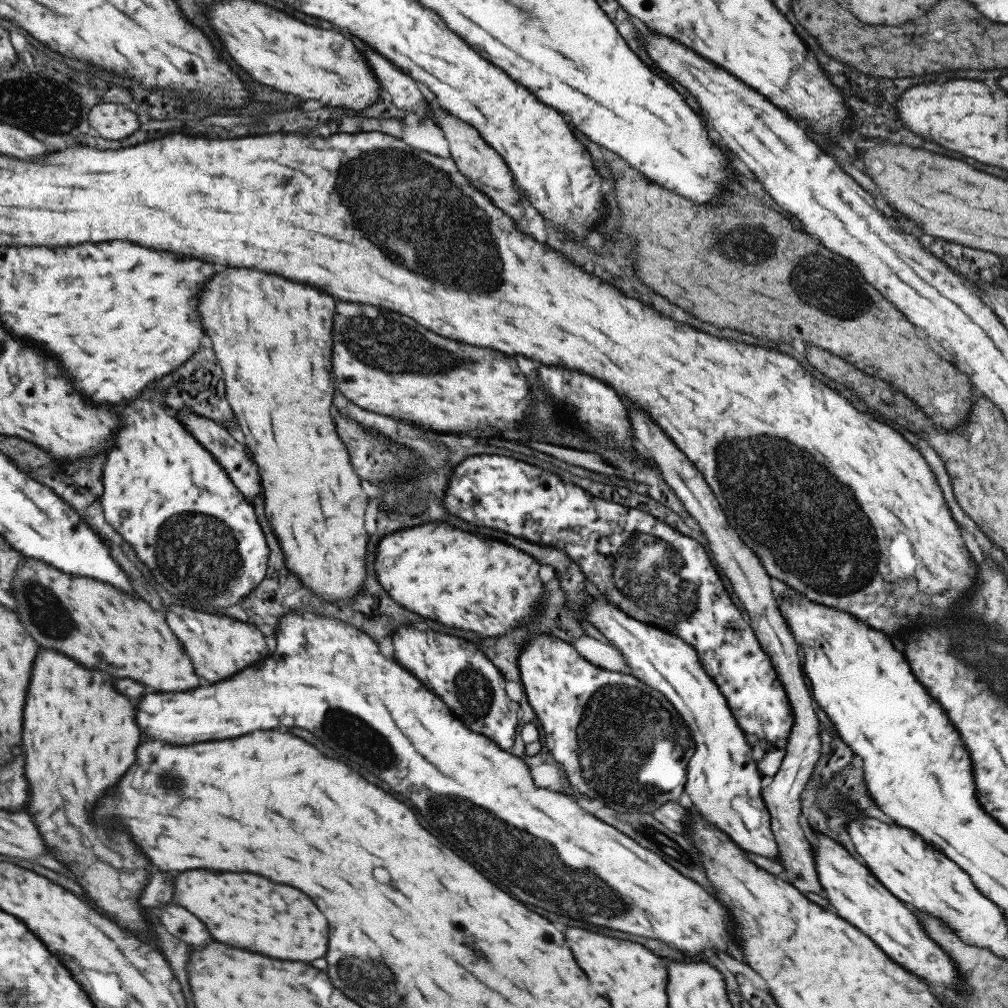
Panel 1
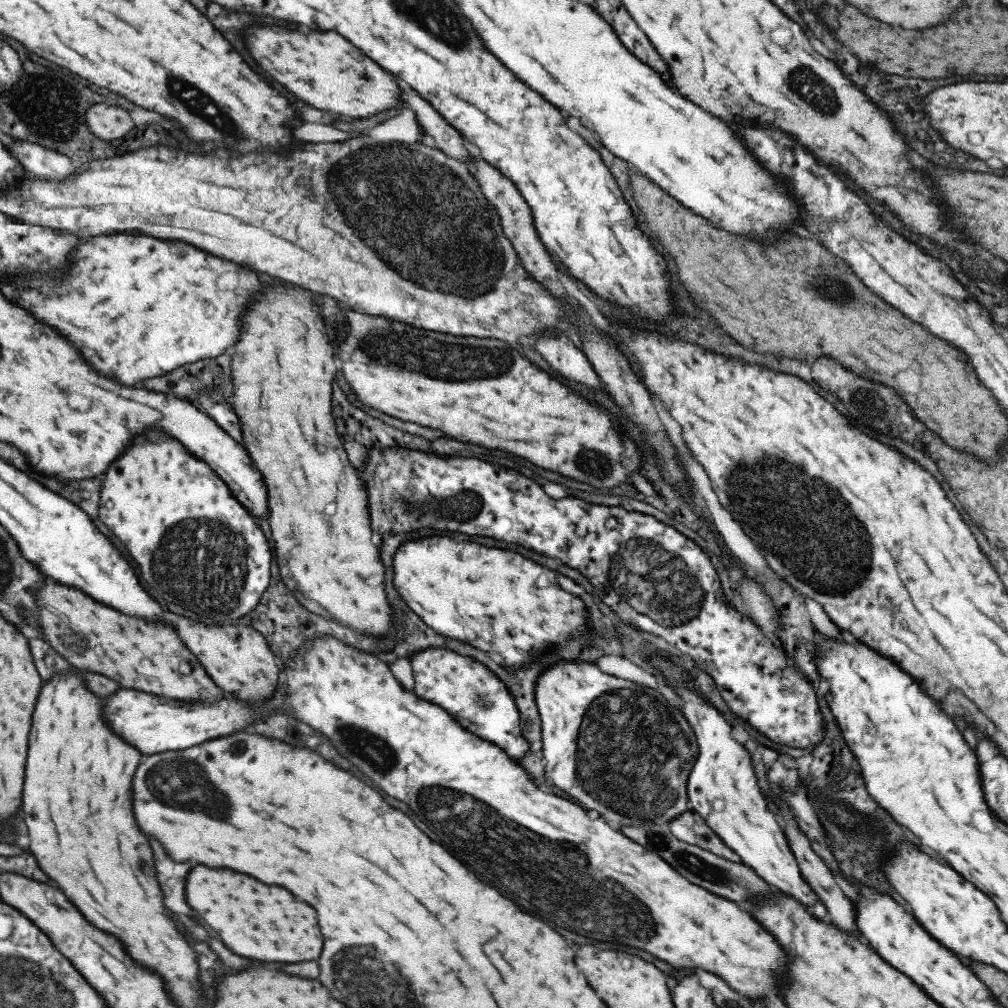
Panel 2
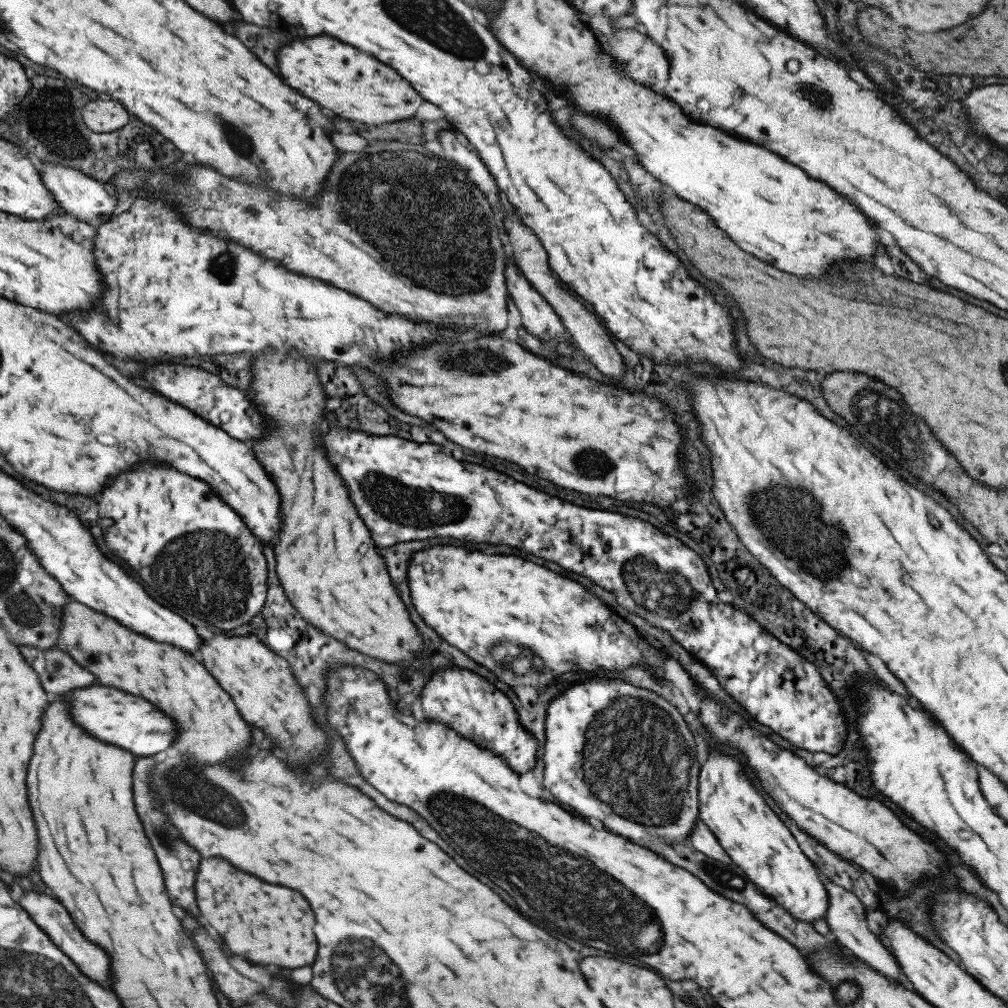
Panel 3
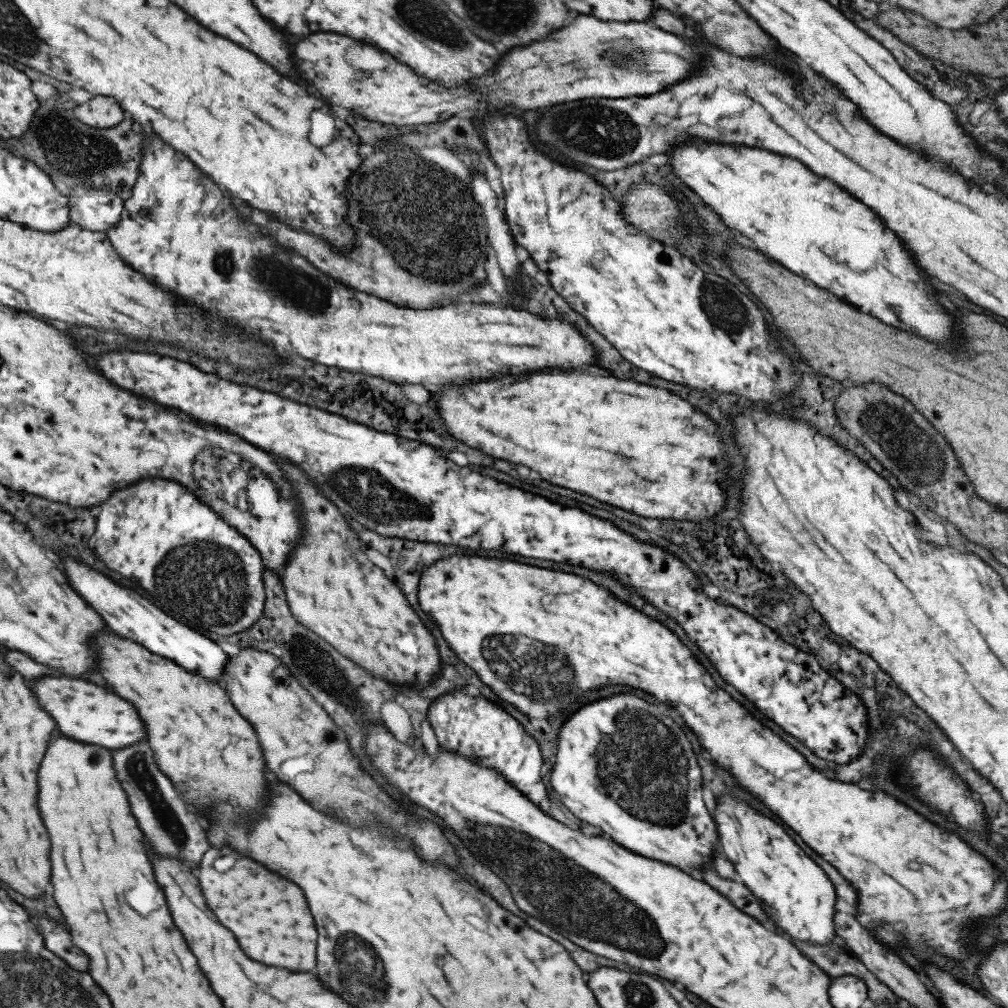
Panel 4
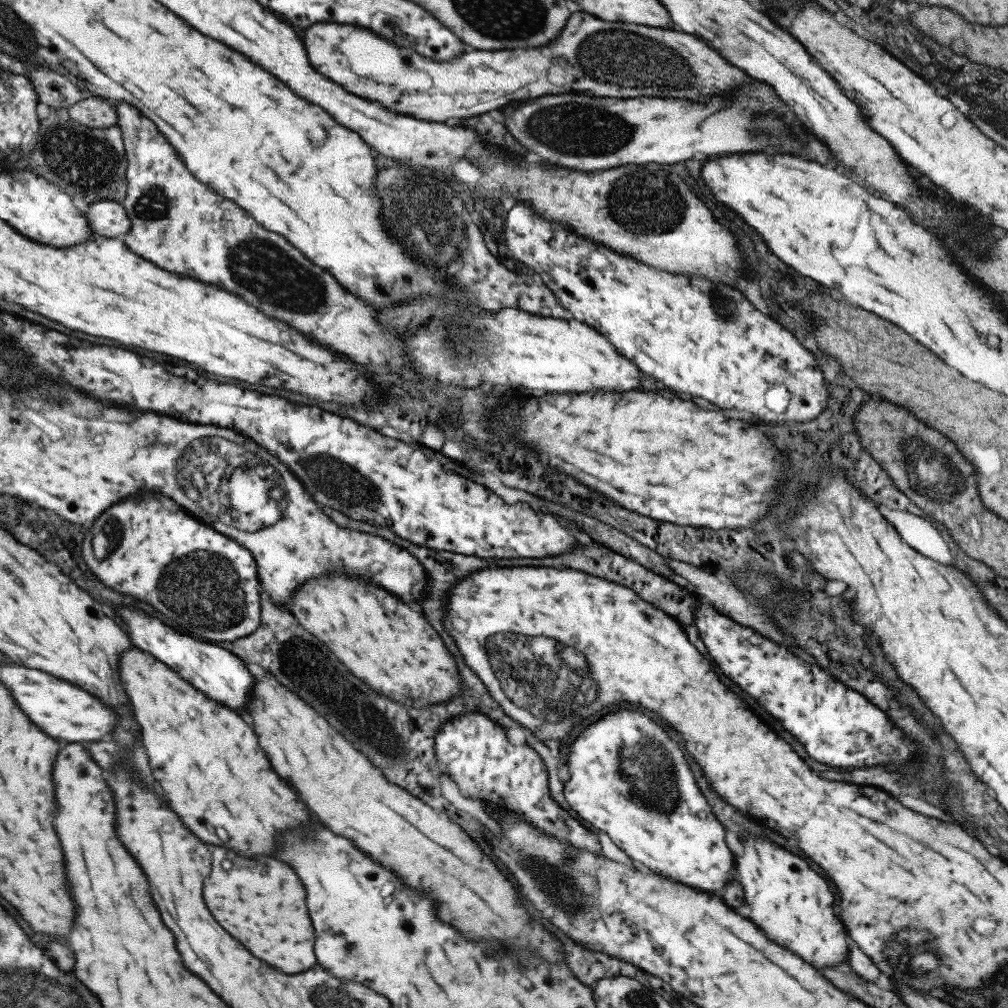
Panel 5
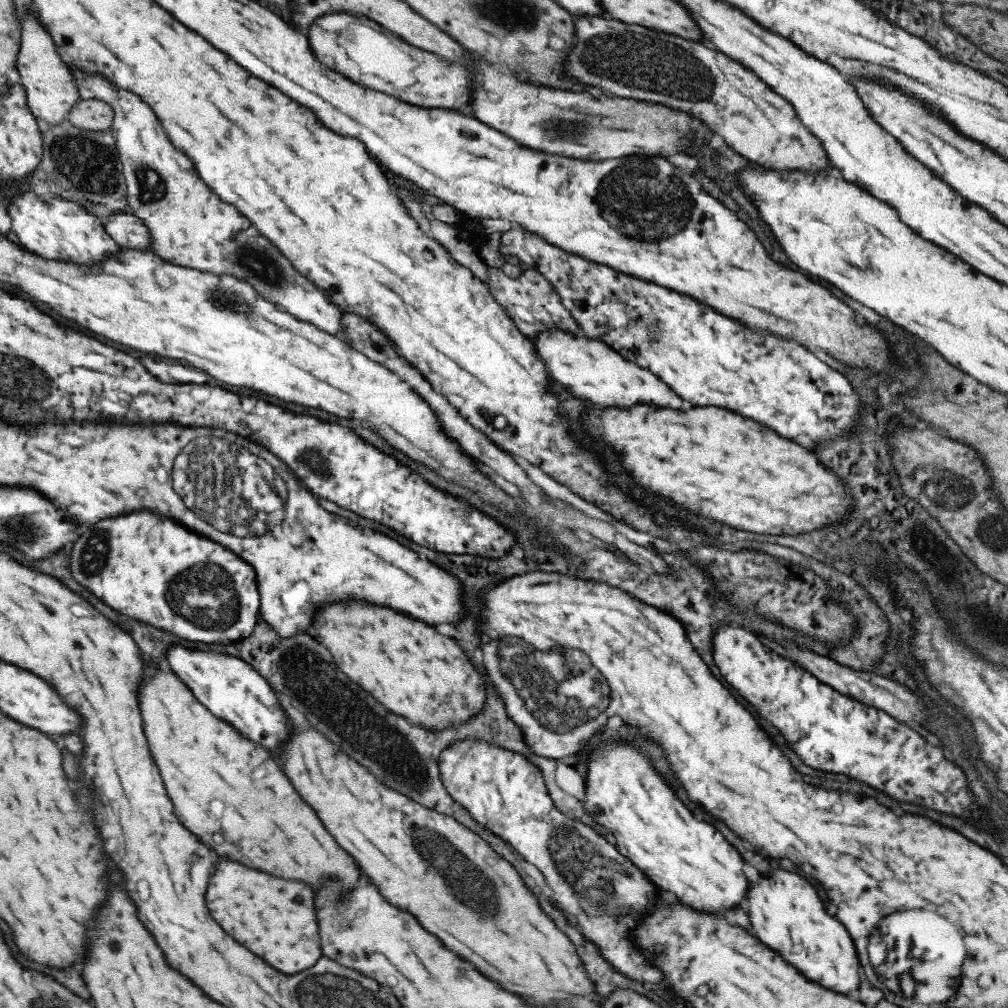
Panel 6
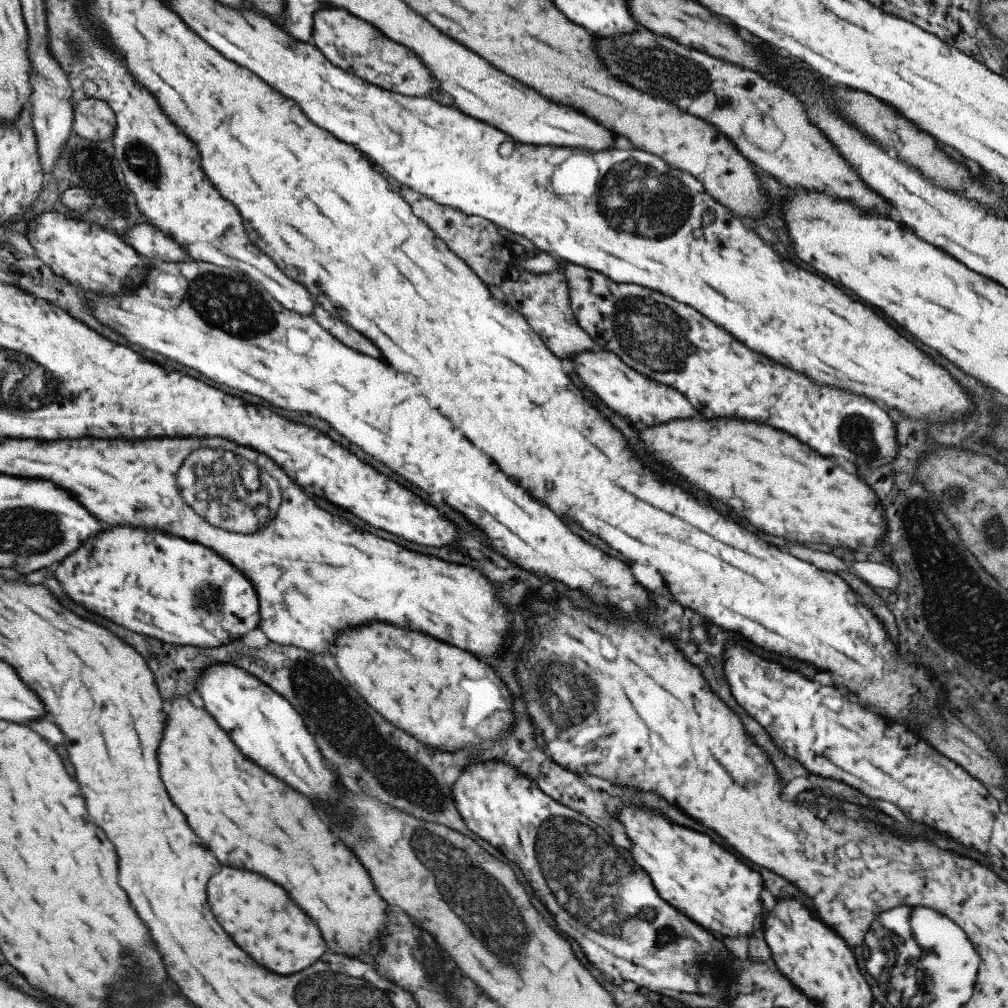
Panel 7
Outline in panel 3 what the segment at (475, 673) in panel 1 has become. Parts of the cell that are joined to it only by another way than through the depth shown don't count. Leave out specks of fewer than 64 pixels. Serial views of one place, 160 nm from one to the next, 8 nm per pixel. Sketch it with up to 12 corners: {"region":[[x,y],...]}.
{"region":[[458,666],[428,676],[424,718],[494,752],[519,776],[535,737],[510,700]]}

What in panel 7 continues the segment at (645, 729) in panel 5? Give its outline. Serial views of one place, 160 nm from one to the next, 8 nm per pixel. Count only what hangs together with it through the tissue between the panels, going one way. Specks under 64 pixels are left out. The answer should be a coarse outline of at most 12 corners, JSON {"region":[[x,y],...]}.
{"region":[[624,806],[662,900],[721,936],[762,931],[763,881],[705,834]]}

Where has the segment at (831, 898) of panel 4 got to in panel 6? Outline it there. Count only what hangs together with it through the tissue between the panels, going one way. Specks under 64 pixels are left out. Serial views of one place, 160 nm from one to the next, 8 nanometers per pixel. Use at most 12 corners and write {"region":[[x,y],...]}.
{"region":[[804,877],[749,882],[753,934],[807,980],[861,980],[845,927]]}

